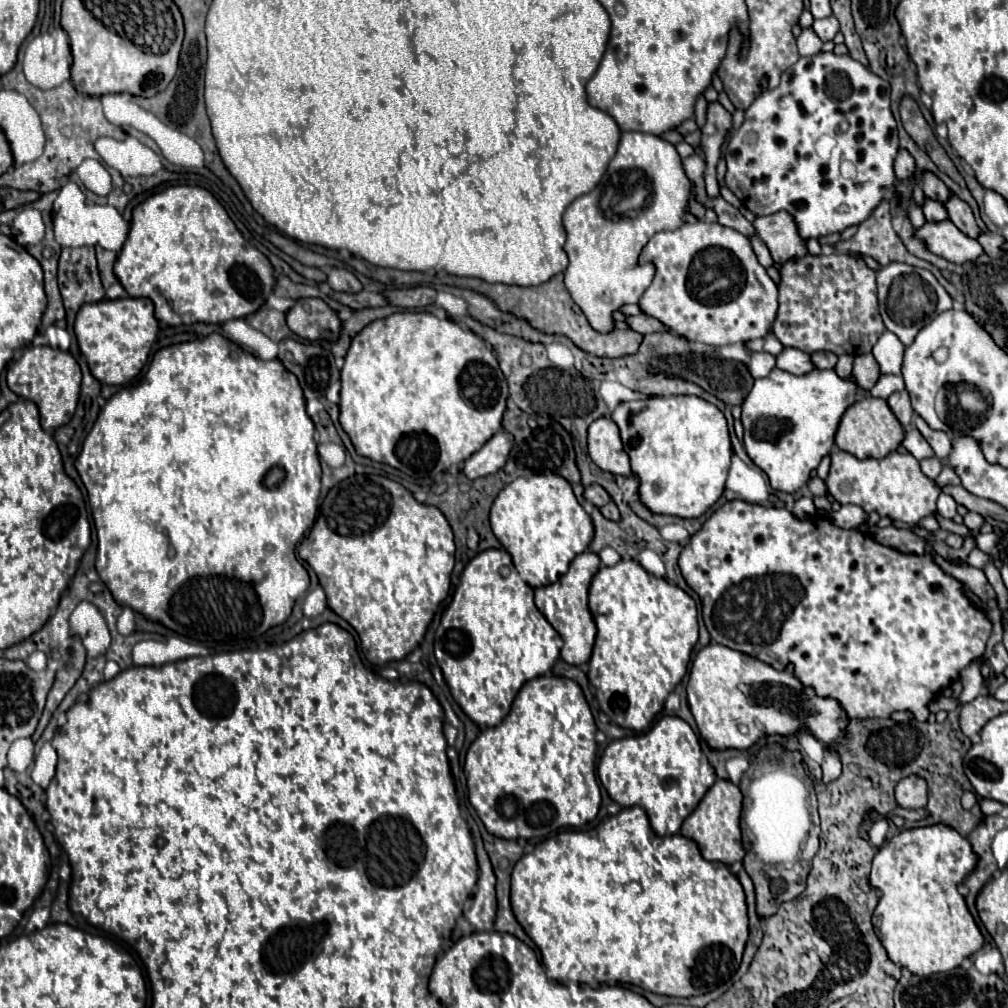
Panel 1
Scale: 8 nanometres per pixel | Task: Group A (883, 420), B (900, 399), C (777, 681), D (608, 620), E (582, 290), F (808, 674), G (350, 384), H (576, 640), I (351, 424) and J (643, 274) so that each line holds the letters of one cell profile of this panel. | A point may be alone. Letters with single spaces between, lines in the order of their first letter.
A
B
C
D
E J
F
G I
H

